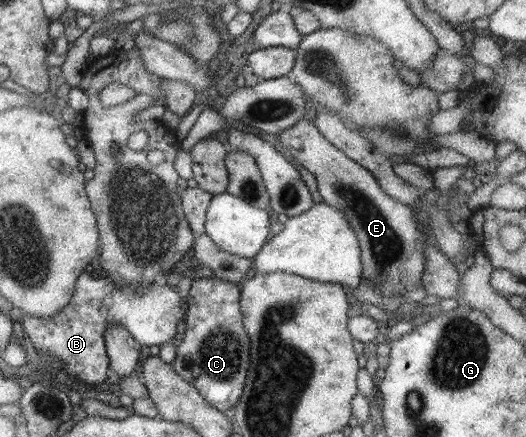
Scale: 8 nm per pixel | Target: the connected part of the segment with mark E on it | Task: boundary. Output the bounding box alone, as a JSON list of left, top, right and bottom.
[278,118,425,304]

